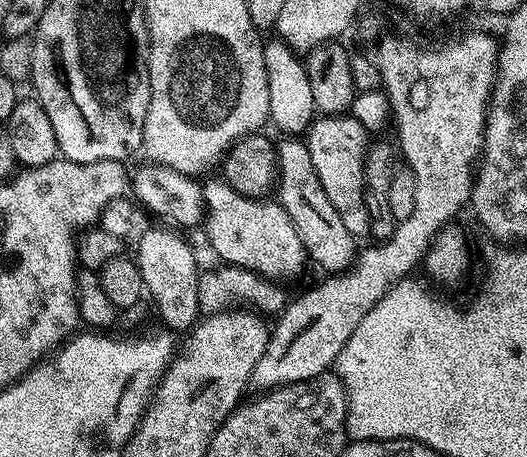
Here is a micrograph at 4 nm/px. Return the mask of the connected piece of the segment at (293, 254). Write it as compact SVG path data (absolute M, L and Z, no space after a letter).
M221 178L206 183L204 190L207 221L203 229L209 235L209 244L217 251L219 261L256 272L270 282L293 280L304 274L305 247L280 202L268 204L268 199L239 194Z

